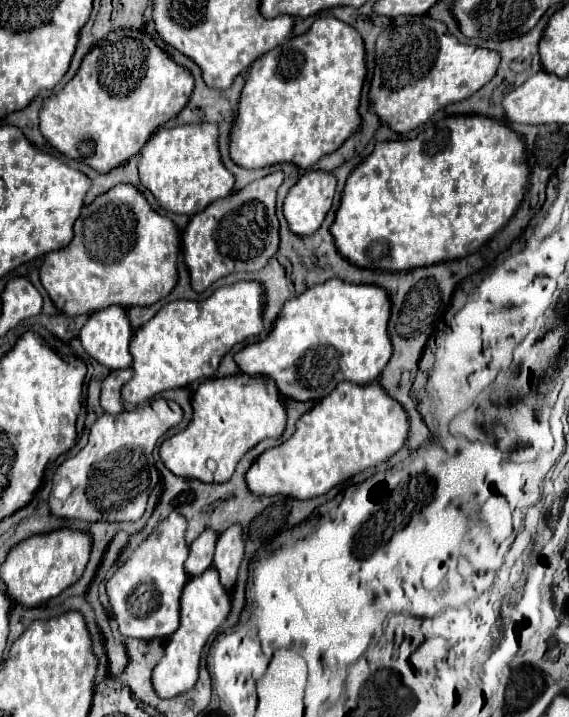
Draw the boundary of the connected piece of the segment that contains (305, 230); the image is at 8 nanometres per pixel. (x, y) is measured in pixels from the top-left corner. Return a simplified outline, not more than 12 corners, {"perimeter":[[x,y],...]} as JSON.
{"perimeter":[[306,172],[284,200],[298,236],[316,232],[332,206],[336,178]]}

